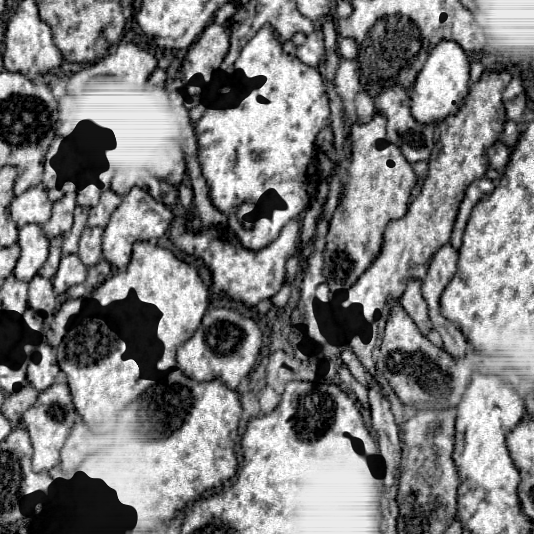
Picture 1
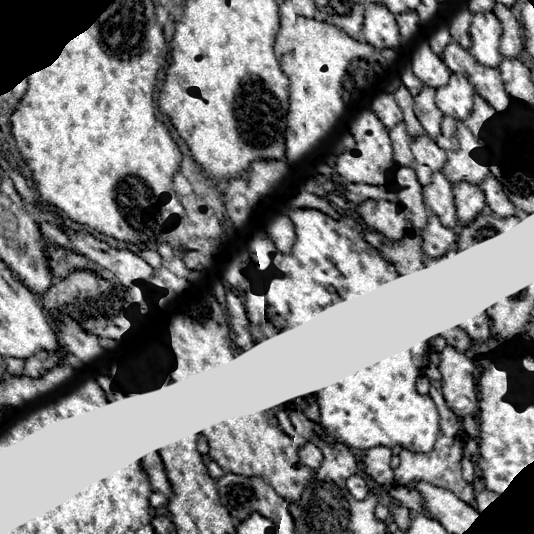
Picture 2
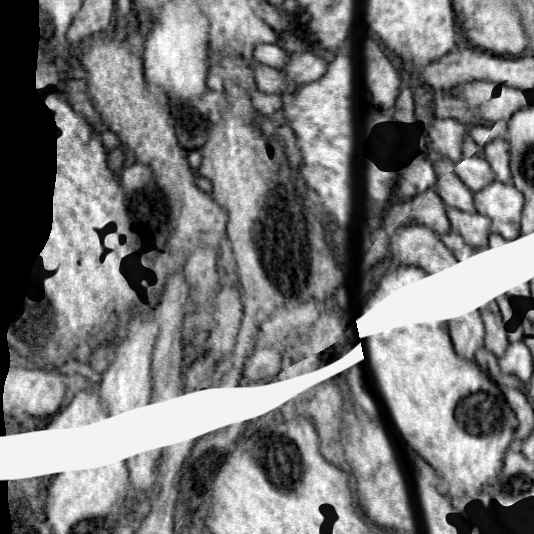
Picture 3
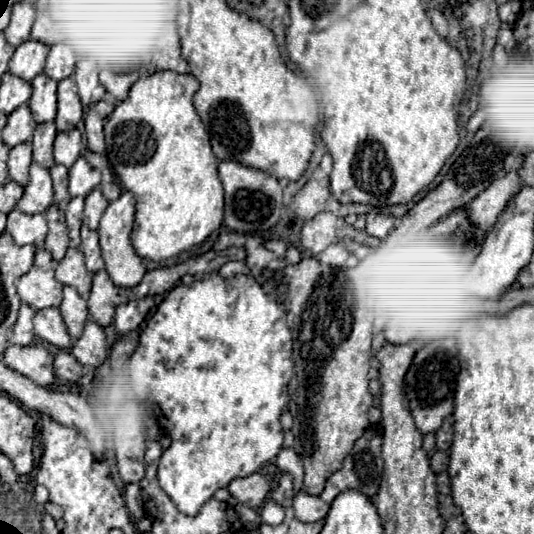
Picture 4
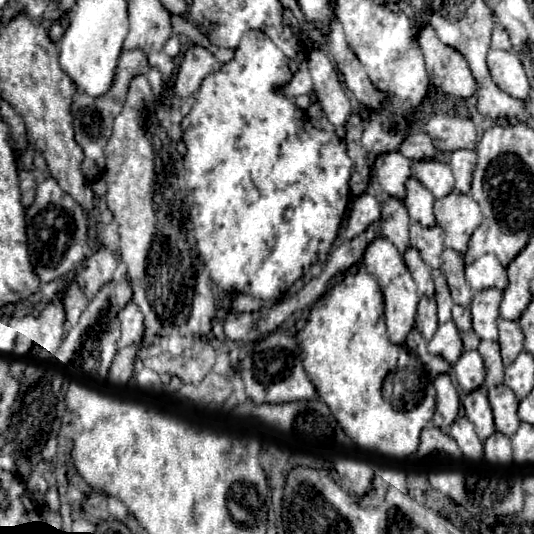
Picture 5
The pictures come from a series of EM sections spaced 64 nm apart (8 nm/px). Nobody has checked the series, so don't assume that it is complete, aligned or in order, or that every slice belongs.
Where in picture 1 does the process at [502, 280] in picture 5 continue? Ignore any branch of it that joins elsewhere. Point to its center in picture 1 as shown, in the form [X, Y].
[34, 208]

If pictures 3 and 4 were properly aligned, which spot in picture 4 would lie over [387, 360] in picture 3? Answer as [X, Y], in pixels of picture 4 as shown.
[198, 207]

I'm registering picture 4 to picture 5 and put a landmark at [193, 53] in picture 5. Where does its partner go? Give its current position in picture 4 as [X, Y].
[253, 506]

